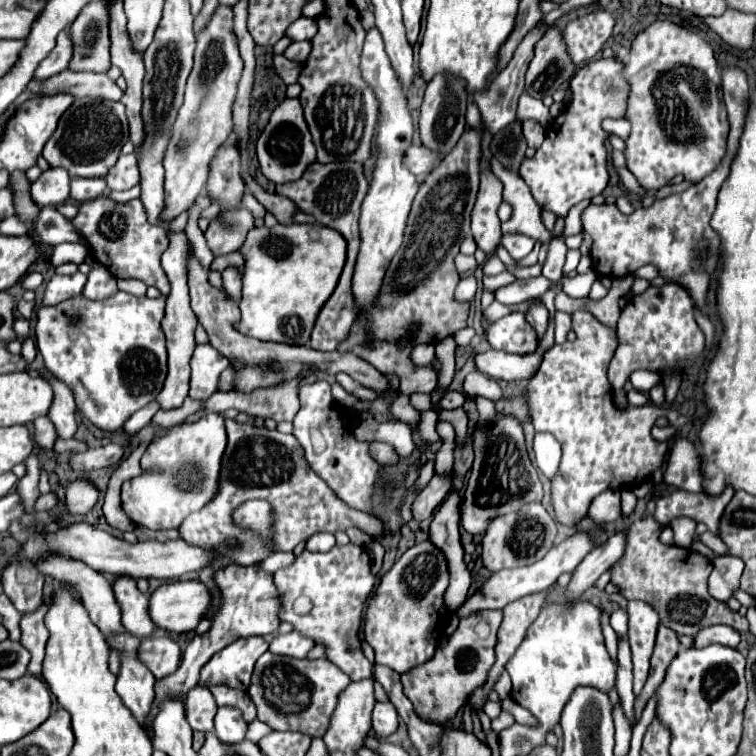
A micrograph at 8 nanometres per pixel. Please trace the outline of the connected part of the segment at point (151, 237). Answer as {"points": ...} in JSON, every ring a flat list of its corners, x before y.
{"points":[[105,195,85,201,79,205,77,215,71,219,73,227,85,237,89,243,91,255,97,263,109,269,109,273,117,279,139,279,145,285,153,285,161,291,161,295,169,293,169,281,161,269,161,253,167,245,167,235,161,227,149,225,145,217,145,209,139,199,129,203,117,203]]}

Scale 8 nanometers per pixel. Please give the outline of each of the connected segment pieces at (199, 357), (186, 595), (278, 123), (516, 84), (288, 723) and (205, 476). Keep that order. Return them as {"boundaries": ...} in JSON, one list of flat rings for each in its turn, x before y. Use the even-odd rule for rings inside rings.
{"boundaries":[[[197,345,193,359,191,359,191,391,189,397,203,401,217,391,219,375,227,369,229,359,221,355,217,349,207,345]],[[171,581,157,587,149,595,149,617,151,621,165,631,187,633,193,631,199,617,203,617,211,607,211,595,201,581]],[[287,97,275,107,269,123,265,125,261,137,257,139,257,159,261,165,261,173,273,183,295,181,315,161,315,145,311,141,311,133,303,119,303,109,299,99]],[[537,23,537,25,535,25,535,27,523,37,523,41,519,43,519,47,517,47,515,53,513,53,513,59,511,59,509,65,497,75,497,79,491,83,489,91,471,95,471,99,477,103,477,107,479,107,479,111,481,111,481,117,483,117,485,129,489,129,491,135,497,133,499,129,503,129,505,125,509,125,509,123,515,121,517,99,519,99,519,95,523,93,523,85,525,85,525,79,523,79,523,77,525,77,525,71,527,71,529,61,533,59,533,47,535,47,535,43,545,35,547,29,549,29,549,27,547,27,545,23]],[[265,651,255,665,249,697,257,707,257,719,275,731,299,731,311,737,323,737,329,717,337,707,337,697,349,683,349,677,329,659,293,659]],[[205,415,203,419,199,419,193,425,175,425,173,431,159,439,153,441,143,459,141,459,141,467,143,471,147,471,145,467,169,467,169,471,165,471,165,477,161,477,161,473,143,473,135,479,129,479,123,483,121,487,121,503,123,503,123,511,127,513,127,517,133,523,139,523,147,529,153,531,165,531,165,529,177,529,177,525,181,525,181,521,197,511,203,509,203,505,207,505,209,499,213,499,213,493,217,491,217,477,219,477,219,469,221,469,221,457,225,451,225,419,221,415],[197,425,207,425,205,433,203,431,187,431,183,433,181,429,197,429],[201,435,205,435,207,443,207,451,201,451],[183,439,189,439,189,451,181,451,183,447],[177,453,187,453,187,461,185,457,179,457]]]}

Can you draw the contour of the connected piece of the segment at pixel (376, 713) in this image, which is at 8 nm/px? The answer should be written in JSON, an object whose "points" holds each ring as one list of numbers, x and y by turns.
{"points":[[377,701,375,709,373,709,373,731,375,731,375,737,377,739,385,739,387,735,397,731,397,725,399,725,399,715,397,715,395,705,391,701,385,701,385,703]]}

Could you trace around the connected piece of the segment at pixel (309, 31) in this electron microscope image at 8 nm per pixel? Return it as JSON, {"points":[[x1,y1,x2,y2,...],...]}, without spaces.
{"points":[[299,17,297,21,293,21,287,29,285,35,289,35,293,41,309,41,309,37,313,37,313,33,317,31,317,23,311,17]]}

